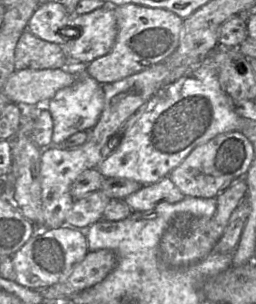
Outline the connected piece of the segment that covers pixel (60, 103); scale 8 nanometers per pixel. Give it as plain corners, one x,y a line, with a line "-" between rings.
70,63
65,68
78,75
77,81
63,89
60,89
43,106
49,111
53,121
51,144
62,145
70,136
89,131
97,123
104,107
103,85
85,73
85,63

